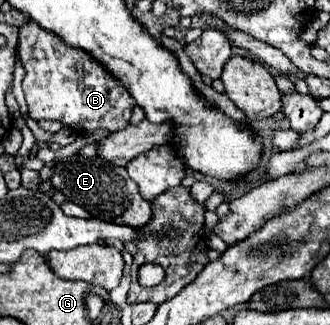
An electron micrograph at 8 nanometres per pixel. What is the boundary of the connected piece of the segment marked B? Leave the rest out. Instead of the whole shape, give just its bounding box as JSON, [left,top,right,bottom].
[20,21,136,133]

